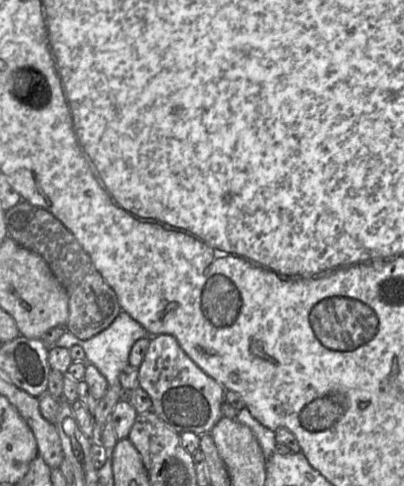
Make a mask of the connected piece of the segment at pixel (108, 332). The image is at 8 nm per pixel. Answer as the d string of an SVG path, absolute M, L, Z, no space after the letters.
M121 310L113 323L107 329L94 337L88 340L81 340L72 333L65 331L63 336L54 343L53 348L64 347L70 349L74 345L81 346L86 355L85 363L94 365L106 378L109 387L121 386L119 375L123 369L129 365L129 355L133 345L137 340L148 336L149 333L143 326L135 321L128 313Z

